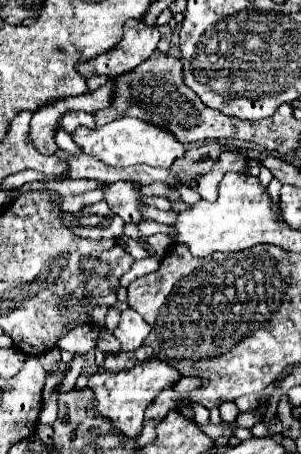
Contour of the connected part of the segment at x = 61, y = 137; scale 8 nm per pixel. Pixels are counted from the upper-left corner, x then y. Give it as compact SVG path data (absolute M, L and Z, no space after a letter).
M57 126L55 144L57 144L57 148L61 148L61 150L65 150L65 152L69 152L69 154L81 154L79 146L71 140L69 134L65 134L65 130L61 130L61 126Z

